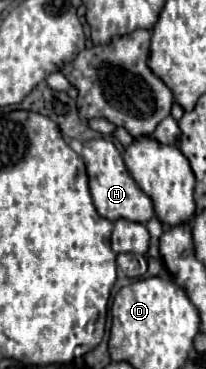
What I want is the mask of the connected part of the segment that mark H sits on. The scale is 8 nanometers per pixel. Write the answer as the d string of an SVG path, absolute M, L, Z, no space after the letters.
M91 139L83 143L83 153L81 153L85 165L87 165L87 175L89 175L89 191L93 197L93 205L97 213L109 221L115 219L131 219L137 223L147 223L155 211L151 199L137 187L137 183L131 179L123 157L119 149L115 147L113 141L107 139Z

